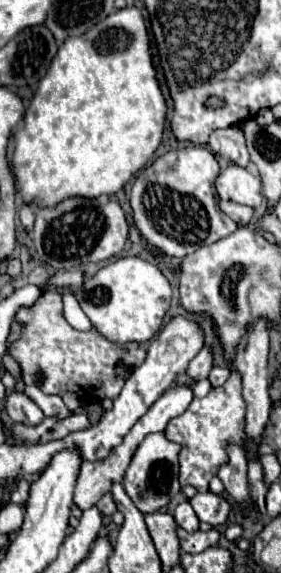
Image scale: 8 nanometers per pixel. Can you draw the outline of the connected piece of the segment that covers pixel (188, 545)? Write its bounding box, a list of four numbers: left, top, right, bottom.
[178,527,220,553]

